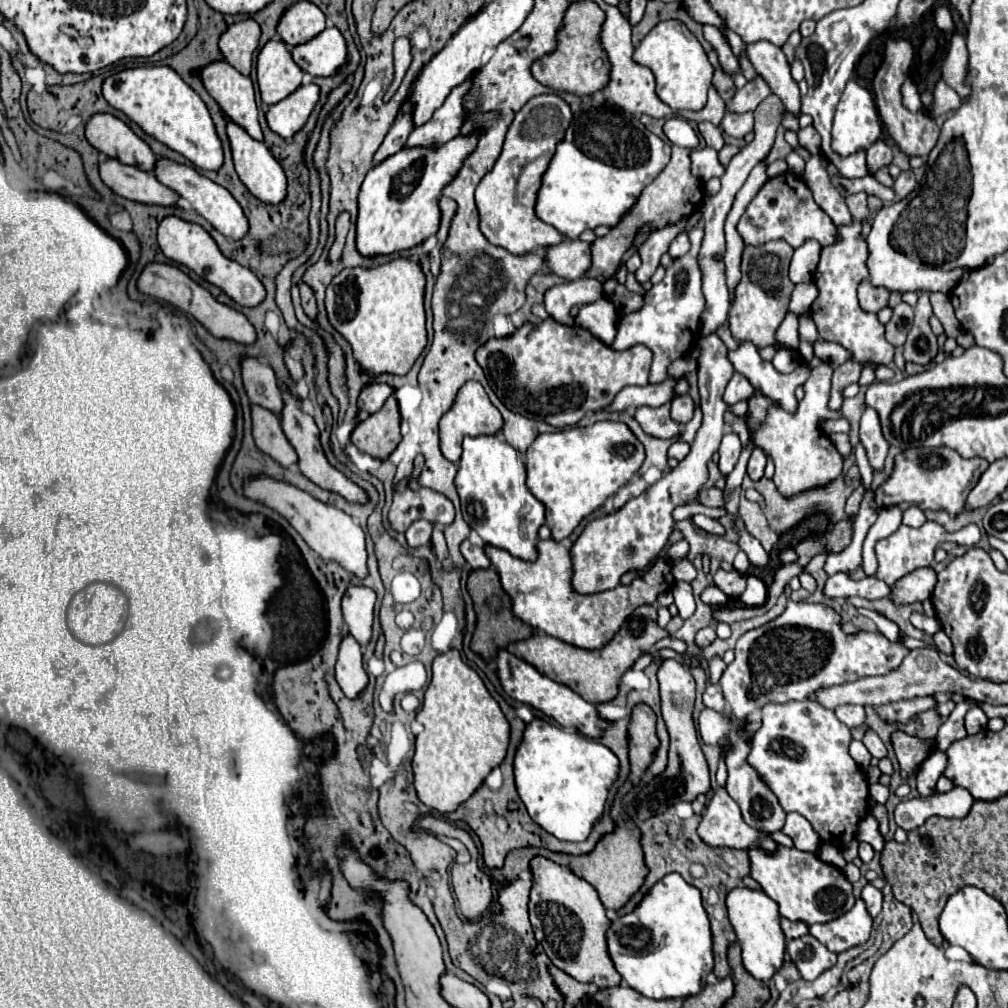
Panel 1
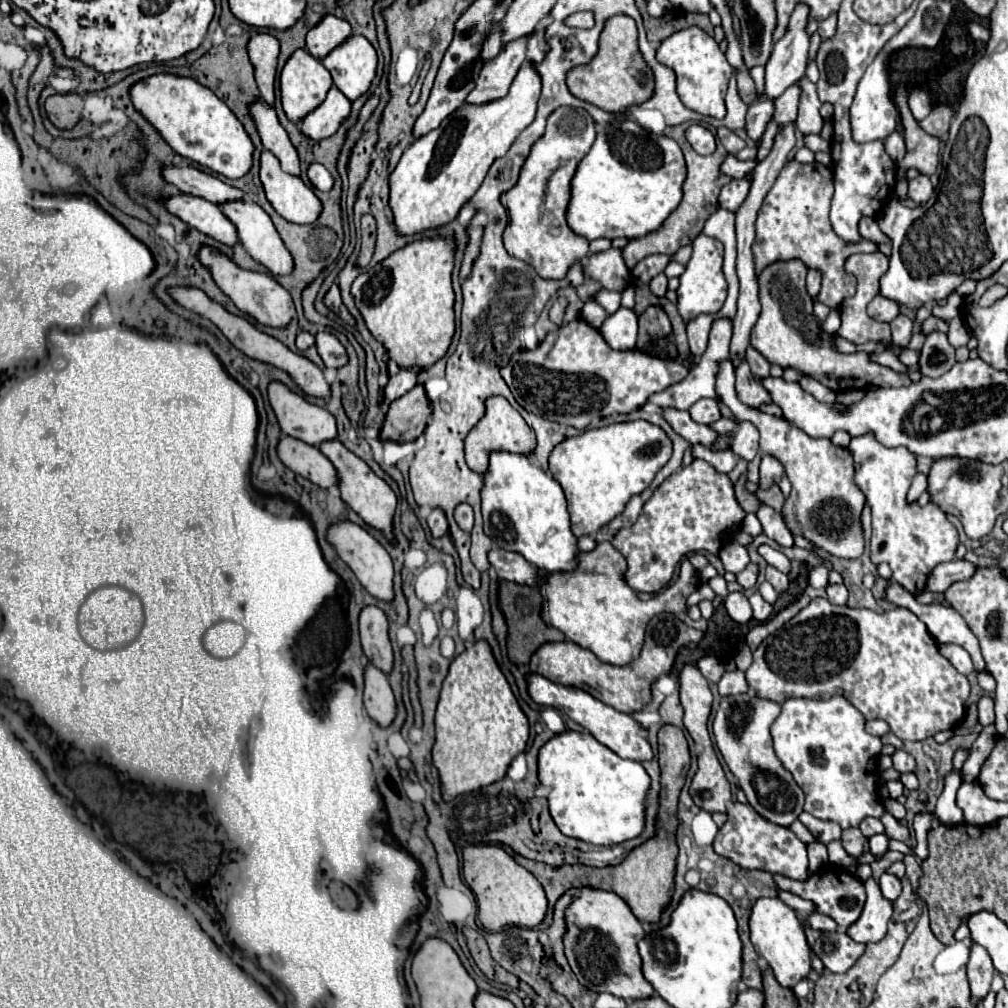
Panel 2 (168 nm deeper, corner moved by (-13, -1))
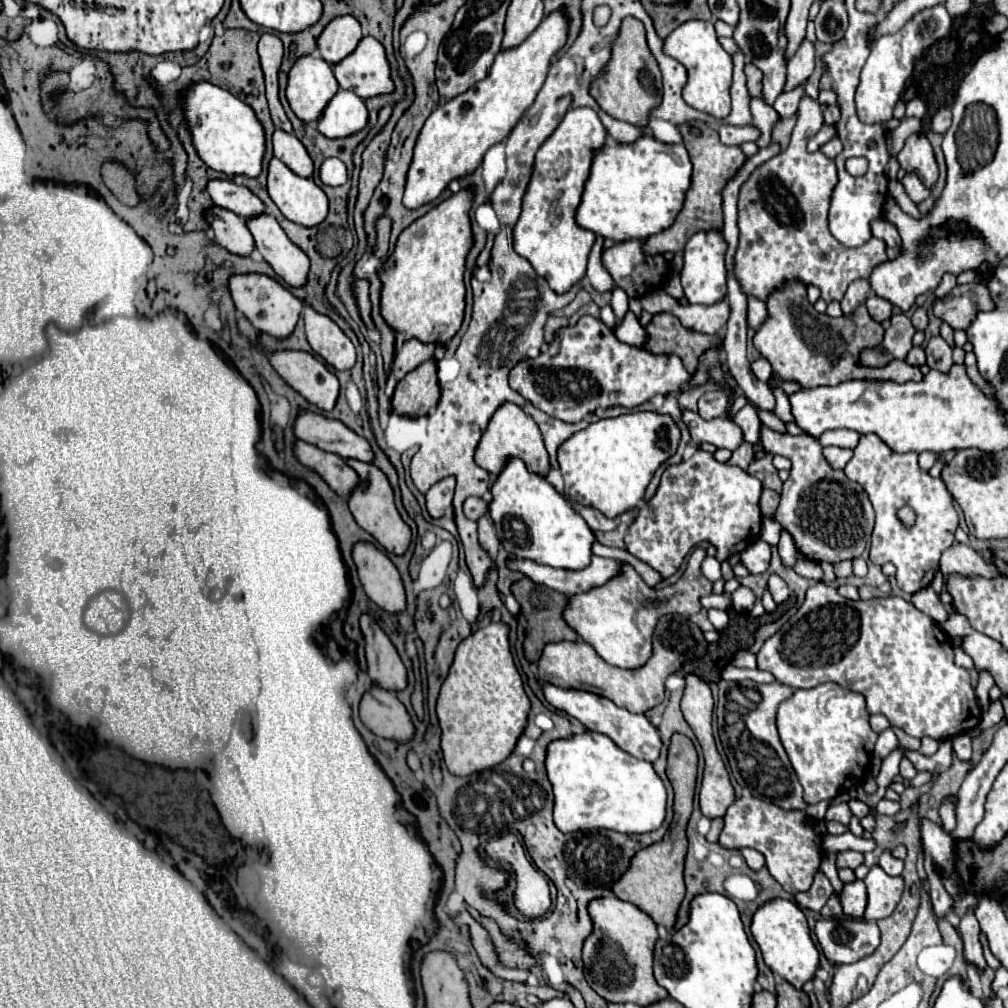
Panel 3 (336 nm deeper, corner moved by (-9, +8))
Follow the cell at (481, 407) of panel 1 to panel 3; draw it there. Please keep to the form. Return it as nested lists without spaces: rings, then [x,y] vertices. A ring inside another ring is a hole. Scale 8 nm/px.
[[[503,402],[497,412],[493,414],[493,418],[489,420],[479,444],[477,444],[477,450],[475,450],[475,464],[481,466],[483,470],[487,472],[493,472],[497,474],[505,462],[505,458],[509,456],[517,456],[521,460],[527,462],[529,470],[533,472],[539,472],[545,476],[547,468],[549,468],[549,462],[547,462],[547,450],[543,446],[543,438],[541,438],[541,432],[537,428],[537,424],[533,422],[533,418],[529,418],[517,404],[513,402]]]

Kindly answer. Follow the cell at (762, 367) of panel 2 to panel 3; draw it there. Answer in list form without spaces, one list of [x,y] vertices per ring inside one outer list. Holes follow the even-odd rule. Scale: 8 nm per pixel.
[[[757,358],[757,360],[753,360],[751,362],[751,370],[753,370],[753,374],[759,378],[759,380],[763,380],[763,382],[767,382],[769,380],[769,376],[771,376],[771,364],[765,360],[765,358]]]

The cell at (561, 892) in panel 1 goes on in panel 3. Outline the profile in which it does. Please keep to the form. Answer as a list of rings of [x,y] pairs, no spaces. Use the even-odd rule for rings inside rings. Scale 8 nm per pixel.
[[[615,896],[595,898],[587,906],[593,930],[583,942],[583,968],[587,984],[609,1002],[635,1002],[639,1006],[667,998],[653,978],[653,942],[657,928],[649,914]]]

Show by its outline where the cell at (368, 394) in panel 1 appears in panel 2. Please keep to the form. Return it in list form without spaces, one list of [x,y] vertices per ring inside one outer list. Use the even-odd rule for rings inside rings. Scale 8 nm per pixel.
[[[449,237],[407,243],[401,247],[401,251],[391,253],[385,261],[361,273],[351,287],[369,331],[385,345],[389,359],[397,361],[399,367],[411,367],[401,369],[389,379],[389,385],[385,387],[385,397],[389,401],[395,401],[417,385],[419,373],[415,367],[431,367],[447,353],[451,345],[455,335],[455,293],[451,283],[455,249],[457,245]]]

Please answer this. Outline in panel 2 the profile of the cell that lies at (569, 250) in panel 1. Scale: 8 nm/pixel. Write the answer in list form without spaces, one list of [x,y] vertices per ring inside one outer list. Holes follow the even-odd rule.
[[[607,249],[603,253],[589,255],[585,273],[591,279],[599,281],[605,289],[613,289],[619,293],[623,293],[633,283],[631,269],[625,267],[621,249]]]

